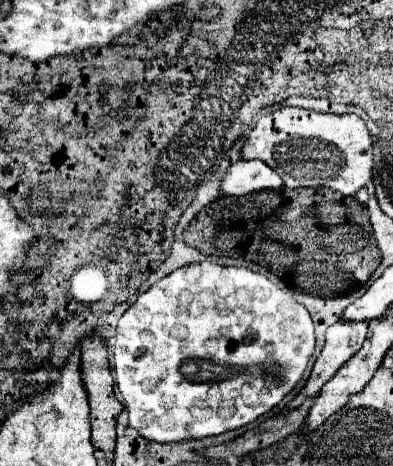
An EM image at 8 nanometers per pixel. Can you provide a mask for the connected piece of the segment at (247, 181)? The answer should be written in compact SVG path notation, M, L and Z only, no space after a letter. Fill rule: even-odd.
M237 161L225 171L221 193L239 197L261 189L279 189L281 185L281 177L263 161Z

